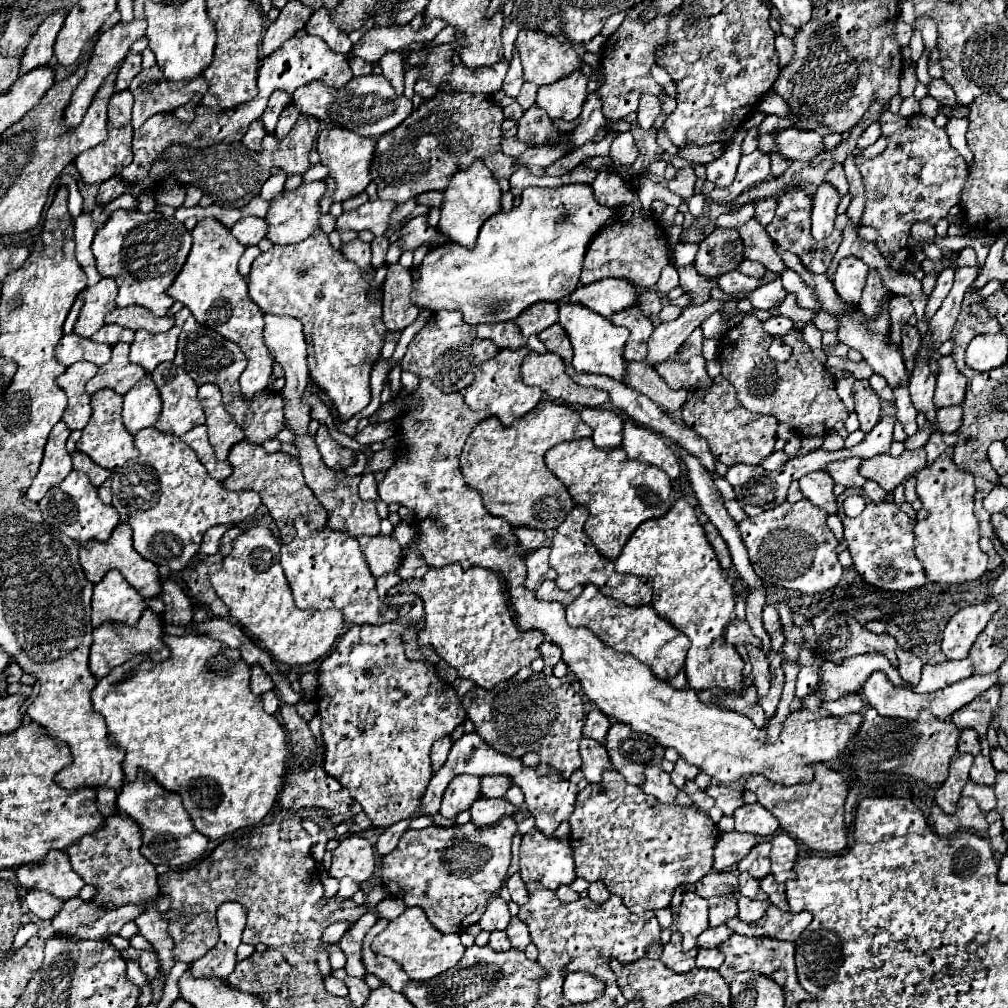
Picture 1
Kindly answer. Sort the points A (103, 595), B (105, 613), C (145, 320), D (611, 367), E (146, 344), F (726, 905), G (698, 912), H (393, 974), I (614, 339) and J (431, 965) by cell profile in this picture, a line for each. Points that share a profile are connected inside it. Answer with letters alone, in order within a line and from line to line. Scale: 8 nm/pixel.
A B
C
D I
E
F
G
H
J

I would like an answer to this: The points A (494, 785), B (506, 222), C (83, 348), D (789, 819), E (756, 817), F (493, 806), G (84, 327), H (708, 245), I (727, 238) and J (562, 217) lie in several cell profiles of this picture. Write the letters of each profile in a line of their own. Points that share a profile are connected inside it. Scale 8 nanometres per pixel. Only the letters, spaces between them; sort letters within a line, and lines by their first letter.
A
B J
C
D
E
F
G
H I

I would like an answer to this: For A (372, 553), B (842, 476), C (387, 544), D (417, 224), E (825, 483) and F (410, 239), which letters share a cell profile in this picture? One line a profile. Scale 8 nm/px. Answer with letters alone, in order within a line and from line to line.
A C
B
D F
E

